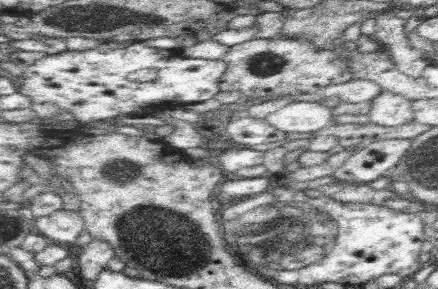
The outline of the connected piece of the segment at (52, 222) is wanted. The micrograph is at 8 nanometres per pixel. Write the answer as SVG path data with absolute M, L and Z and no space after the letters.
M56 210L48 216L35 219L34 222L35 231L38 234L42 234L48 240L54 240L58 244L76 242L80 232L85 230L85 223L78 211Z

